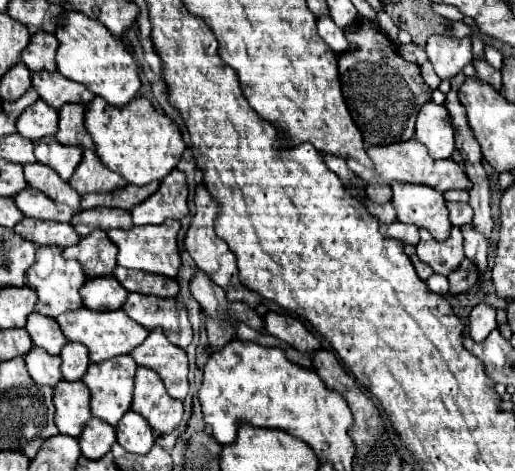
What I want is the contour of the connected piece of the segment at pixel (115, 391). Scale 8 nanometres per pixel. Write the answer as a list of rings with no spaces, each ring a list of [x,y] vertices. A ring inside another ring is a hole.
[[[130,355],[92,363],[82,381],[92,393],[92,415],[116,425],[130,409],[134,393],[136,361]]]

